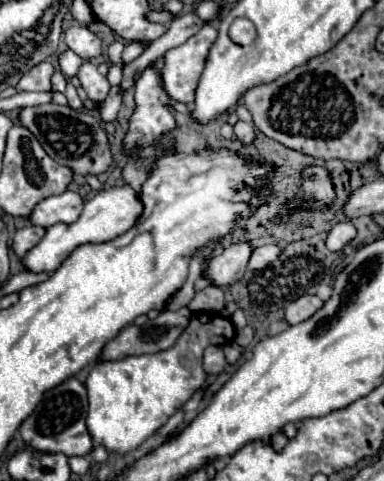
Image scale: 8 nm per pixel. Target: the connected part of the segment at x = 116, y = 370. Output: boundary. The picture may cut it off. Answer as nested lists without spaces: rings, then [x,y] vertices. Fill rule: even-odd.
[[[194,313],[184,333],[170,349],[120,361],[98,361],[86,379],[86,425],[92,441],[114,453],[128,453],[140,447],[206,383],[208,375],[202,369],[204,349],[208,345],[224,345],[232,341],[234,335],[236,329],[230,319],[218,313]]]

